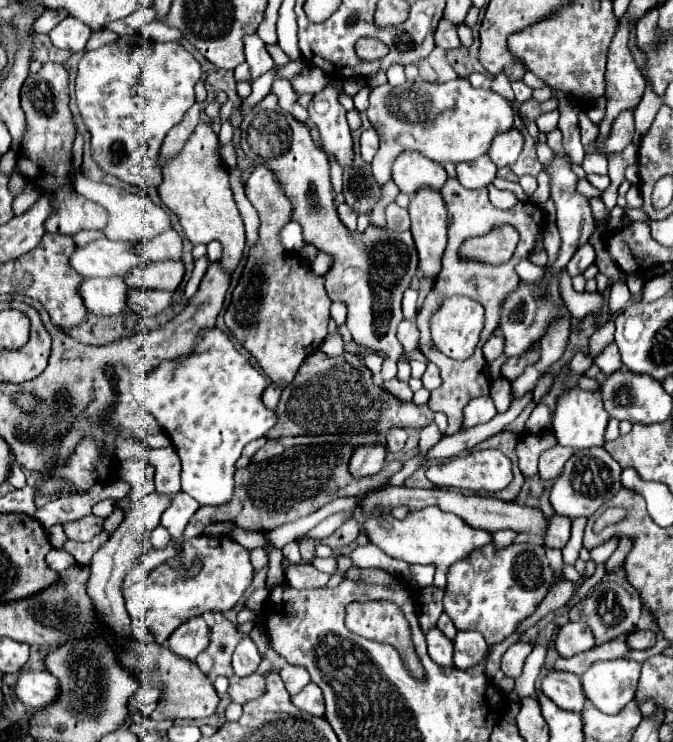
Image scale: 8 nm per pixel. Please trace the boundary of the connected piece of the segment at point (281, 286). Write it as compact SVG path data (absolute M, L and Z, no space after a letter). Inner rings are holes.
M255 165L245 183L245 195L259 213L261 239L249 251L243 277L233 291L231 305L225 311L225 325L235 335L235 339L257 359L259 367L271 381L287 385L291 383L303 359L315 353L315 349L319 349L327 337L329 309L333 301L323 289L323 279L313 277L309 267L305 267L297 255L287 253L277 239L281 227L291 219L291 203L267 167ZM249 317L251 321L255 317L257 323L251 323Z

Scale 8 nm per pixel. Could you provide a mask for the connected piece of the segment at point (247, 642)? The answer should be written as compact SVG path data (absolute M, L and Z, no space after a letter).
M243 637L241 643L237 645L235 653L233 653L233 671L237 677L249 677L253 673L257 673L261 663L259 651L255 647L255 643L249 637Z

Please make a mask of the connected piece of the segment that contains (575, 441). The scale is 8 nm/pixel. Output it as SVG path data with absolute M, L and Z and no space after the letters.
M575 385L575 387L565 389L557 397L557 405L555 405L555 413L553 413L553 431L555 431L559 445L569 445L573 449L587 449L587 447L603 445L607 421L609 421L609 415L603 409L603 399L597 393L579 389Z

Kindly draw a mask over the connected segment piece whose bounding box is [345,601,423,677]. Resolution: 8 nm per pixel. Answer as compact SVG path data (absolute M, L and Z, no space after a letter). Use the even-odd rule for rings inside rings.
M371 601L371 603L357 603L353 602L346 607L345 617L346 627L353 633L365 637L365 639L373 639L373 641L385 641L385 643L391 643L399 649L399 653L403 655L405 659L405 665L409 671L413 671L415 677L419 677L423 671L421 671L421 663L413 651L413 645L411 645L411 631L407 627L407 621L401 613L401 609L395 605L395 603L389 603L389 601Z

